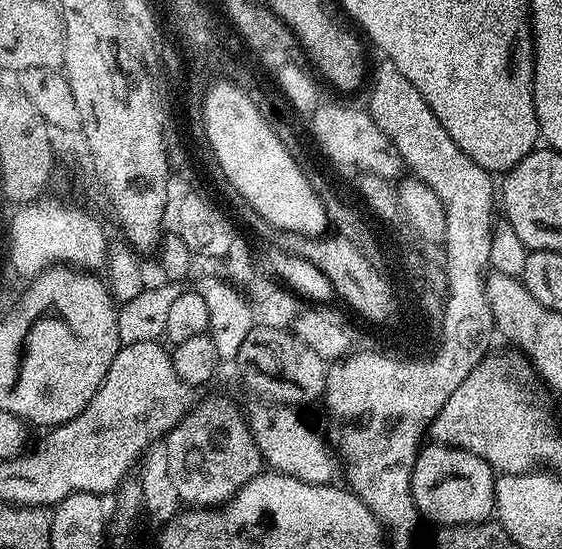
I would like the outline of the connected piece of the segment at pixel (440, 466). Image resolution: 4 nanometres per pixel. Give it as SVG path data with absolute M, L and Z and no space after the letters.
M431 442L429 446L419 450L410 478L412 497L418 506L419 516L423 520L431 519L434 525L487 522L495 514L494 468L463 447L436 442Z

